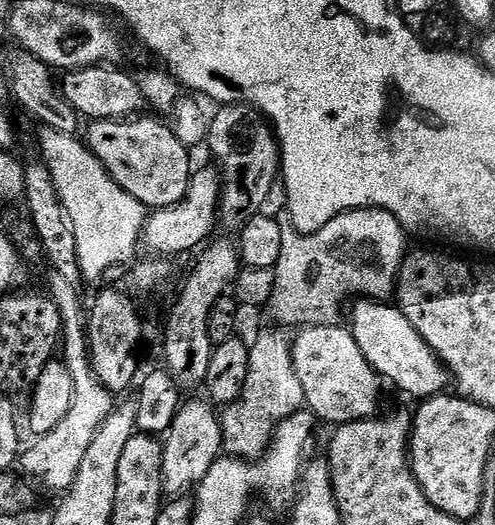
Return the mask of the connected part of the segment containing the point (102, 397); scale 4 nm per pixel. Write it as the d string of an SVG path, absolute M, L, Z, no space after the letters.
M90 361L66 363L74 382L74 402L59 427L36 439L35 444L20 455L19 466L24 472L45 484L51 490L66 491L79 476L79 465L90 453L93 432L102 429L115 407L115 398L104 388L92 371Z

